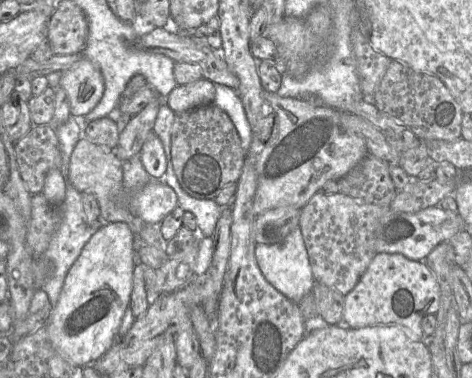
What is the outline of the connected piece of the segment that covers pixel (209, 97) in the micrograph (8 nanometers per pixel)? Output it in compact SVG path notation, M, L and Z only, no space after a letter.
M201 78L194 82L177 85L170 94L163 99L175 113L184 112L196 107L213 103L215 85L208 79Z

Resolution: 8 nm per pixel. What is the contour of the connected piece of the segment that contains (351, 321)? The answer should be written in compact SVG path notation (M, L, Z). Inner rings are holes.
M376 253L355 287L344 296L343 321L349 329L397 325L405 328L414 339L424 339L421 321L426 315L435 315L440 307L440 287L424 261L414 261L397 253Z

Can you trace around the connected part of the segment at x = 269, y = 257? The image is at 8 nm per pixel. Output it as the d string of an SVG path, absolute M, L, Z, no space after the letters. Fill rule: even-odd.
M299 226L292 230L280 243L272 245L256 243L255 258L268 283L289 300L297 303L312 293L315 280Z

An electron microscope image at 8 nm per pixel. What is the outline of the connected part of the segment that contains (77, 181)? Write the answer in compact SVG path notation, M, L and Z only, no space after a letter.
M82 136L71 154L67 181L79 192L90 193L96 197L103 222L127 223L139 241L158 249L162 254L162 259L166 260L168 258L166 254L167 240L161 234L160 224L148 224L138 216L133 216L129 203L124 201L122 162L113 150L94 144Z

